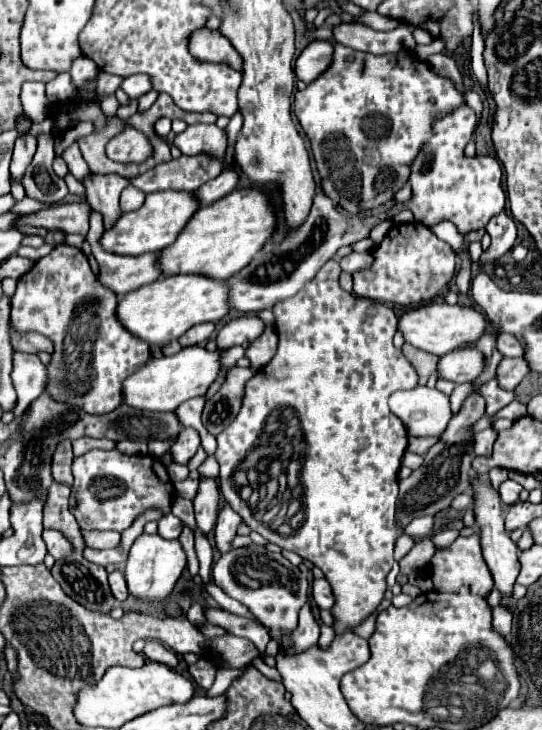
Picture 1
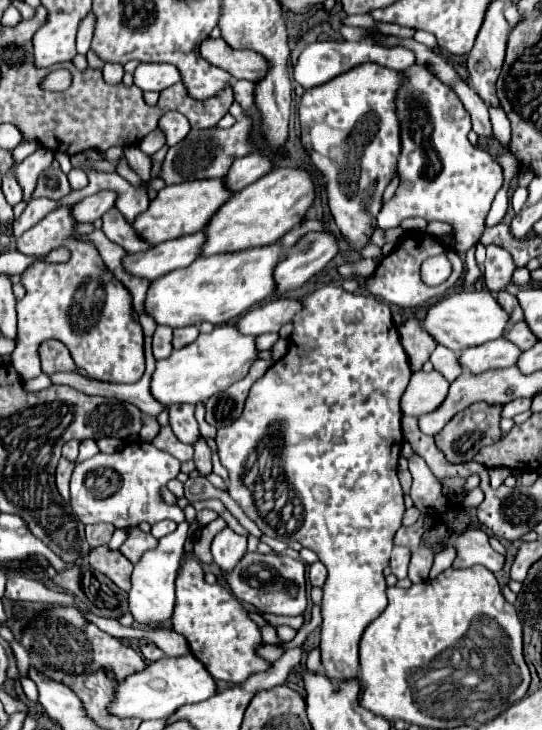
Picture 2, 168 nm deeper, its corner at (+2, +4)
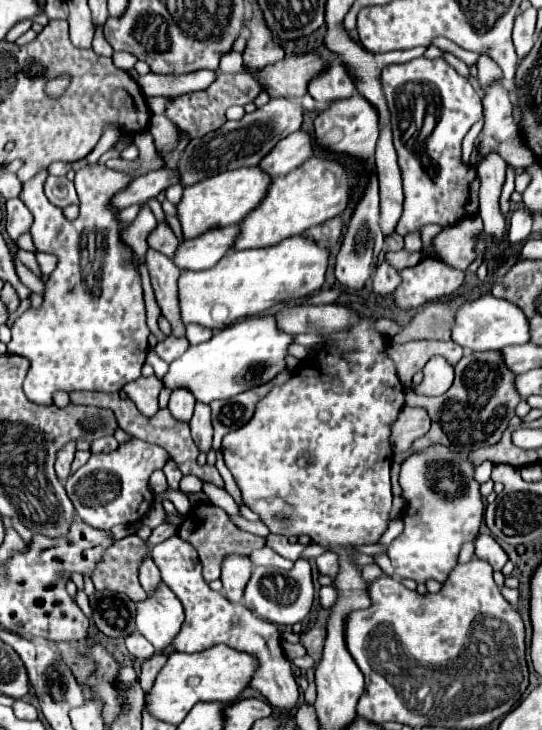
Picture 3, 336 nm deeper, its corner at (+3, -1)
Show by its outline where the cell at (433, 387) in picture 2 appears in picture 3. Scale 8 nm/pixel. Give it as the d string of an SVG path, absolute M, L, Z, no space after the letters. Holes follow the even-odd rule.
M434 357L428 361L428 365L423 369L423 380L413 390L419 395L434 396L444 395L454 381L454 367L446 363L442 357Z

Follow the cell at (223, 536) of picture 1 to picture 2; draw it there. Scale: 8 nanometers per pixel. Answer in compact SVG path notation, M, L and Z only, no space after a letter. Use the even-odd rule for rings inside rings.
M225 528L215 536L211 544L211 552L213 552L215 564L223 572L229 572L247 554L247 538L235 534L231 528Z

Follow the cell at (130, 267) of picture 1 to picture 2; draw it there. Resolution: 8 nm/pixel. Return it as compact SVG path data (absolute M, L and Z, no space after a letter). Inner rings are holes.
M195 232L175 240L167 240L163 244L153 246L141 254L129 254L123 258L123 266L129 274L155 280L171 270L185 268L201 256L201 246L205 244L205 234Z

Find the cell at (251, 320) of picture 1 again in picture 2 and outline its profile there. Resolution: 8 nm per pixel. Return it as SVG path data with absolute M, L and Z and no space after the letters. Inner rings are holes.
M277 298L267 302L265 306L251 308L237 320L237 328L243 334L259 336L265 332L279 332L283 324L291 322L295 314L301 312L301 302L293 298Z

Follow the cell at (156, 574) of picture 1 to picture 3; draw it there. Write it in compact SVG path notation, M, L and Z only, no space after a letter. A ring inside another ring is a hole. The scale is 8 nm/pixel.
M158 583L156 591L144 601L136 603L136 629L154 645L154 649L164 651L172 645L176 631L184 623L184 609L174 591Z

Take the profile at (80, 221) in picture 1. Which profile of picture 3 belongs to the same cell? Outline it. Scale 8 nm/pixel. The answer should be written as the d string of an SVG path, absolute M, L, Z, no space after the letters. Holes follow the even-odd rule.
M164 167L160 171L152 171L142 177L136 177L136 179L132 179L132 183L128 183L128 187L124 187L122 191L118 191L112 197L110 209L118 213L130 205L144 203L146 199L156 197L162 189L166 189L168 185L174 185L174 183L178 183L178 175L176 175L176 171L170 171L168 167Z

